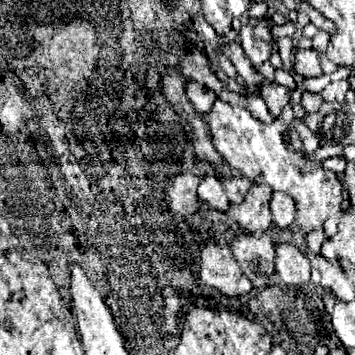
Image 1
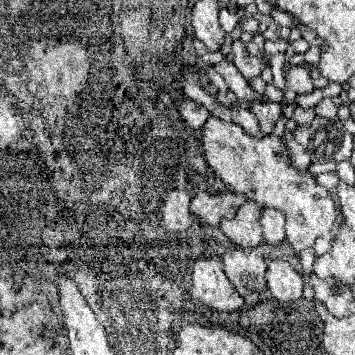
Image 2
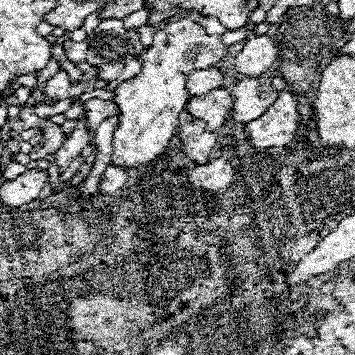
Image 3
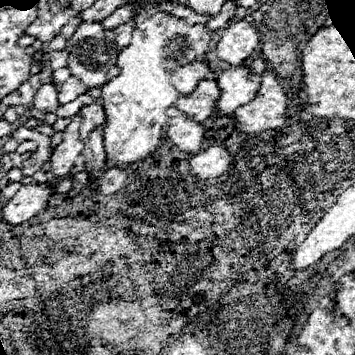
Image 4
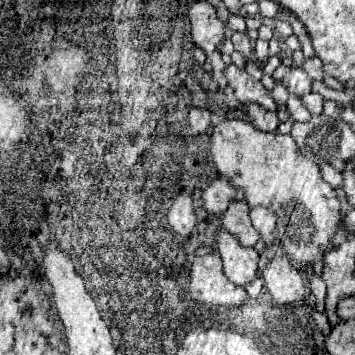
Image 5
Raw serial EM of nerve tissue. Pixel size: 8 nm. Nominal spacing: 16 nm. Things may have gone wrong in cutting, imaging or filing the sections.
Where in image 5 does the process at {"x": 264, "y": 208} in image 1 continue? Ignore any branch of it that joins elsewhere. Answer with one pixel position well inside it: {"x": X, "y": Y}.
{"x": 236, "y": 220}

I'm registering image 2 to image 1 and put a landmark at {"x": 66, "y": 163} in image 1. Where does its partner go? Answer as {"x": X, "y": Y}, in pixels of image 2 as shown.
{"x": 58, "y": 179}

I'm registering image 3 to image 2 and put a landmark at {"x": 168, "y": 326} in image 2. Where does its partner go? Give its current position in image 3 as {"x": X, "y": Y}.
{"x": 326, "y": 159}

